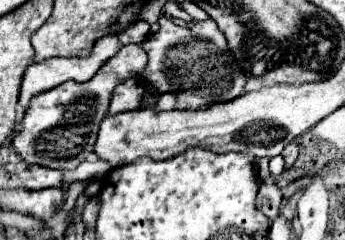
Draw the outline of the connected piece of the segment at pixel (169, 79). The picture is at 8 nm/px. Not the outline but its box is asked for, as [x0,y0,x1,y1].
[140,17,244,109]

